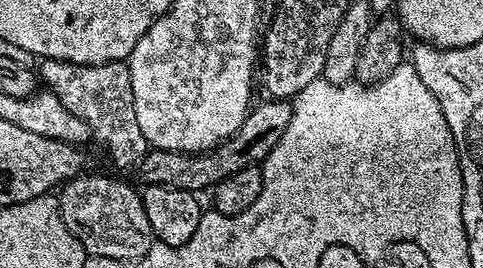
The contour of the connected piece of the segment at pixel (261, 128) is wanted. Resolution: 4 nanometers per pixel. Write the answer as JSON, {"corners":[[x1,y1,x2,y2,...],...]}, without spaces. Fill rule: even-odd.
{"corners":[[266,100,254,107,248,113,247,119,241,124,241,128,234,136,222,142,215,149,205,154,182,154,176,150,148,149,143,155,142,162,137,167,137,173,144,179,144,183,153,186,168,186,169,188,181,188,192,192,199,190,210,191,212,188,233,176,235,172,241,172,243,168,259,166,270,154,273,148,285,136,285,130,289,128,293,106,287,100]]}

